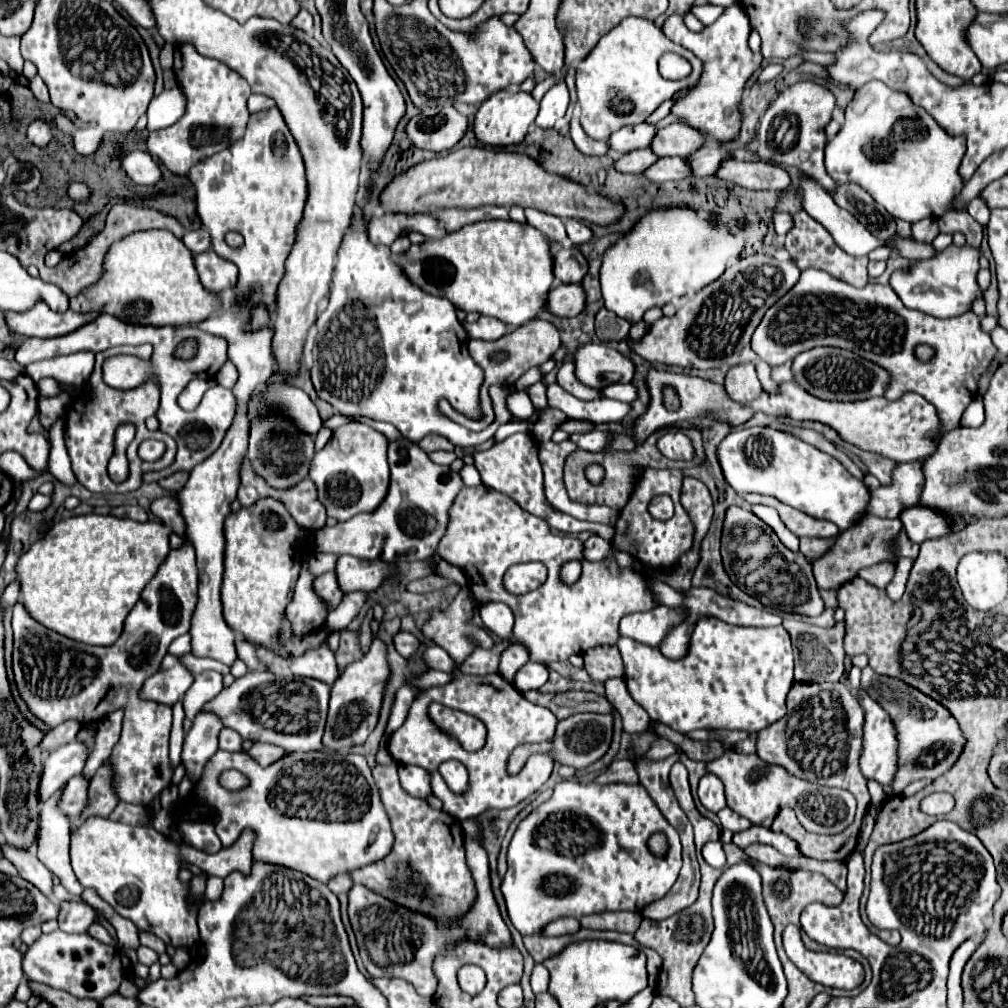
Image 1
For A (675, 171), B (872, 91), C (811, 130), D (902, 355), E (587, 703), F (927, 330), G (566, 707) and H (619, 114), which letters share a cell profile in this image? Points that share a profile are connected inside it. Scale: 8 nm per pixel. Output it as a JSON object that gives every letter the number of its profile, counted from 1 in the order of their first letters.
{"A":1,"B":2,"C":3,"D":4,"E":5,"F":4,"G":5,"H":6}

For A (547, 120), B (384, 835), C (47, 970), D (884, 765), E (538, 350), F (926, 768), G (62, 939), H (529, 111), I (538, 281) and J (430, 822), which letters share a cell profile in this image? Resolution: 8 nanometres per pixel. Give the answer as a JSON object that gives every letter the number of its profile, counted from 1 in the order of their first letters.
{"A":1,"B":2,"C":3,"D":4,"E":5,"F":6,"G":3,"H":7,"I":8,"J":9}

